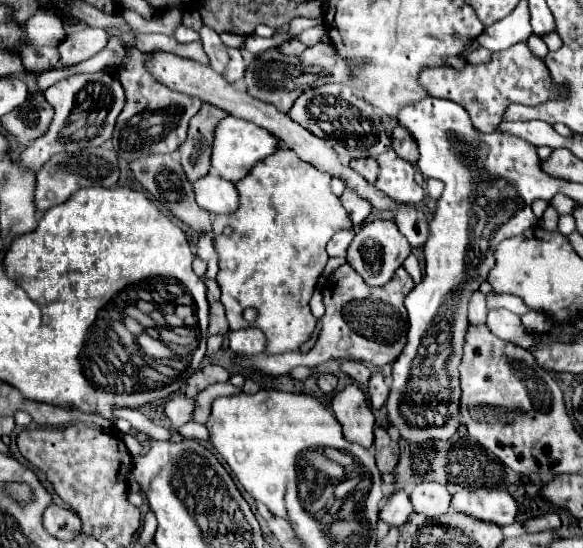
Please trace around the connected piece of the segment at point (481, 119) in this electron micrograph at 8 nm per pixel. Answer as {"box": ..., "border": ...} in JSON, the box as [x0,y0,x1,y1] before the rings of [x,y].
{"box":[417,43,567,133],"border":[[[517,43],[505,51],[493,53],[491,61],[485,65],[467,63],[463,69],[453,67],[423,69],[417,81],[431,97],[451,99],[459,103],[469,113],[475,129],[483,133],[493,133],[495,125],[499,125],[499,117],[503,117],[505,109],[512,103],[539,105],[559,95],[567,97],[567,88],[553,83],[543,59],[535,57],[525,43]]]}

